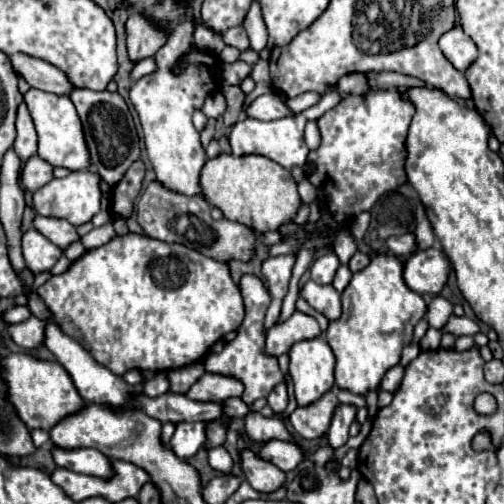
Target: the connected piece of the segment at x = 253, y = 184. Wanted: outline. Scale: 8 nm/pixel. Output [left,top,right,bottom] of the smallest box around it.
[201,155,301,233]

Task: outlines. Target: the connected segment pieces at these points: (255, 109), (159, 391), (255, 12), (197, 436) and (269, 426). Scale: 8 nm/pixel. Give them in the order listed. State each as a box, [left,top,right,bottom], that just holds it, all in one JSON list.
[[247,93,295,121],[145,373,169,399],[243,1,267,51],[171,423,205,459],[243,411,303,447]]

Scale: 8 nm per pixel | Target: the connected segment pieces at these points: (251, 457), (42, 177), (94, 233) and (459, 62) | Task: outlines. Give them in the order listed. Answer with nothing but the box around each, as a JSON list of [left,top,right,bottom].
[[241,449,285,493],[21,157,53,193],[81,223,115,249],[439,27,477,71]]

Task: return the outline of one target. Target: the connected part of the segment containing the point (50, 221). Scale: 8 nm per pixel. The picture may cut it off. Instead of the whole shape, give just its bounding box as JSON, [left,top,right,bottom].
[33,215,79,249]

